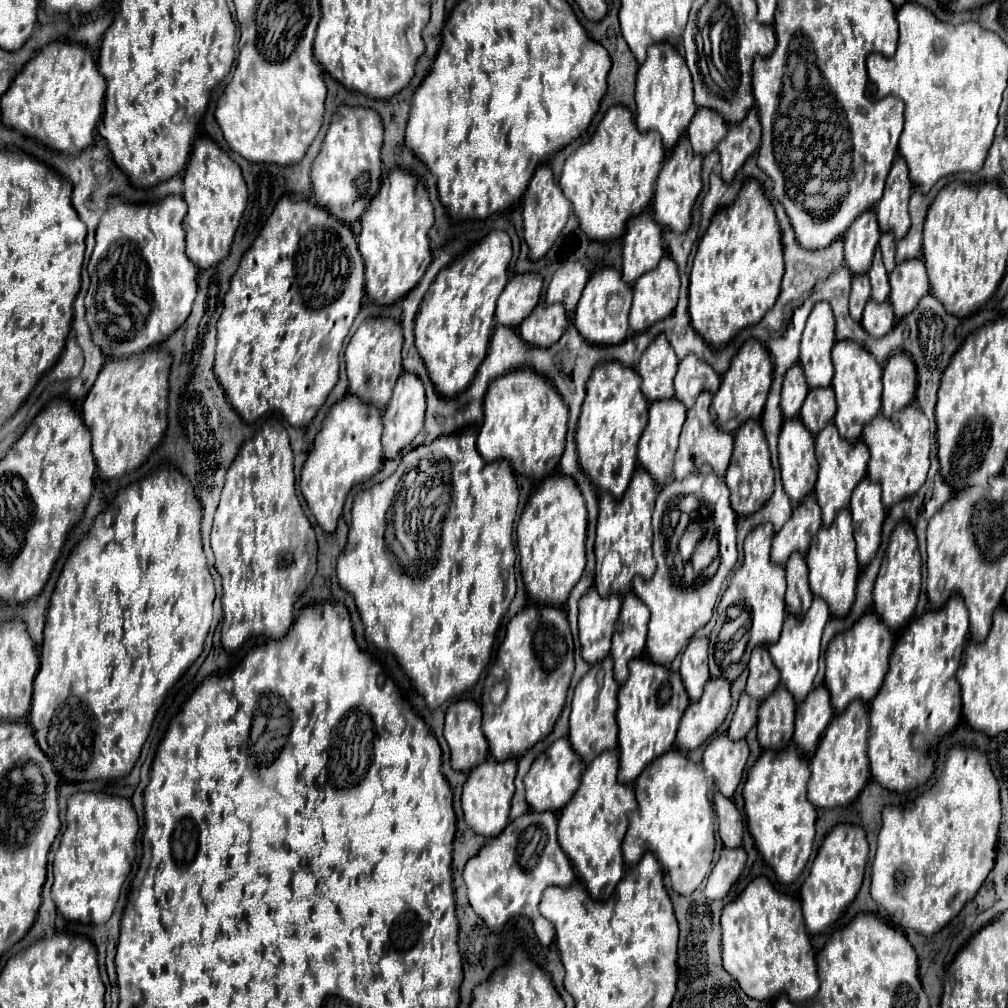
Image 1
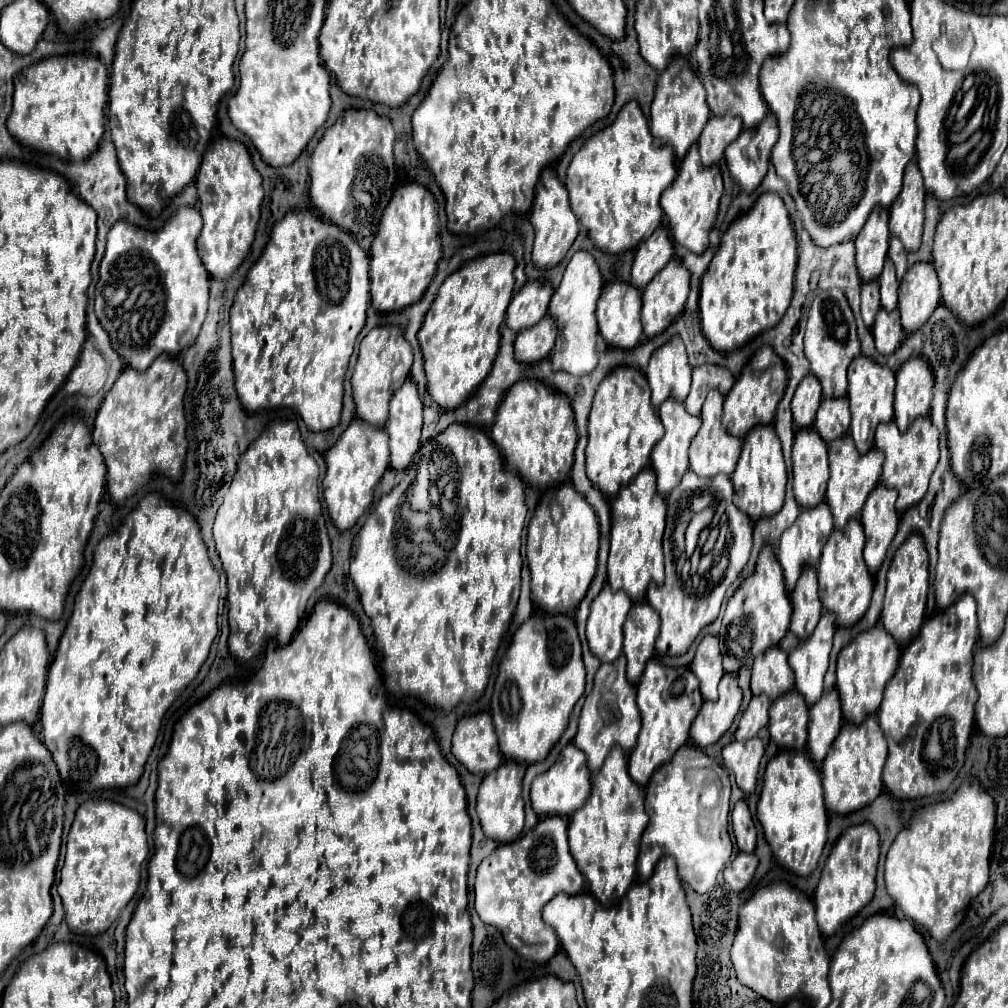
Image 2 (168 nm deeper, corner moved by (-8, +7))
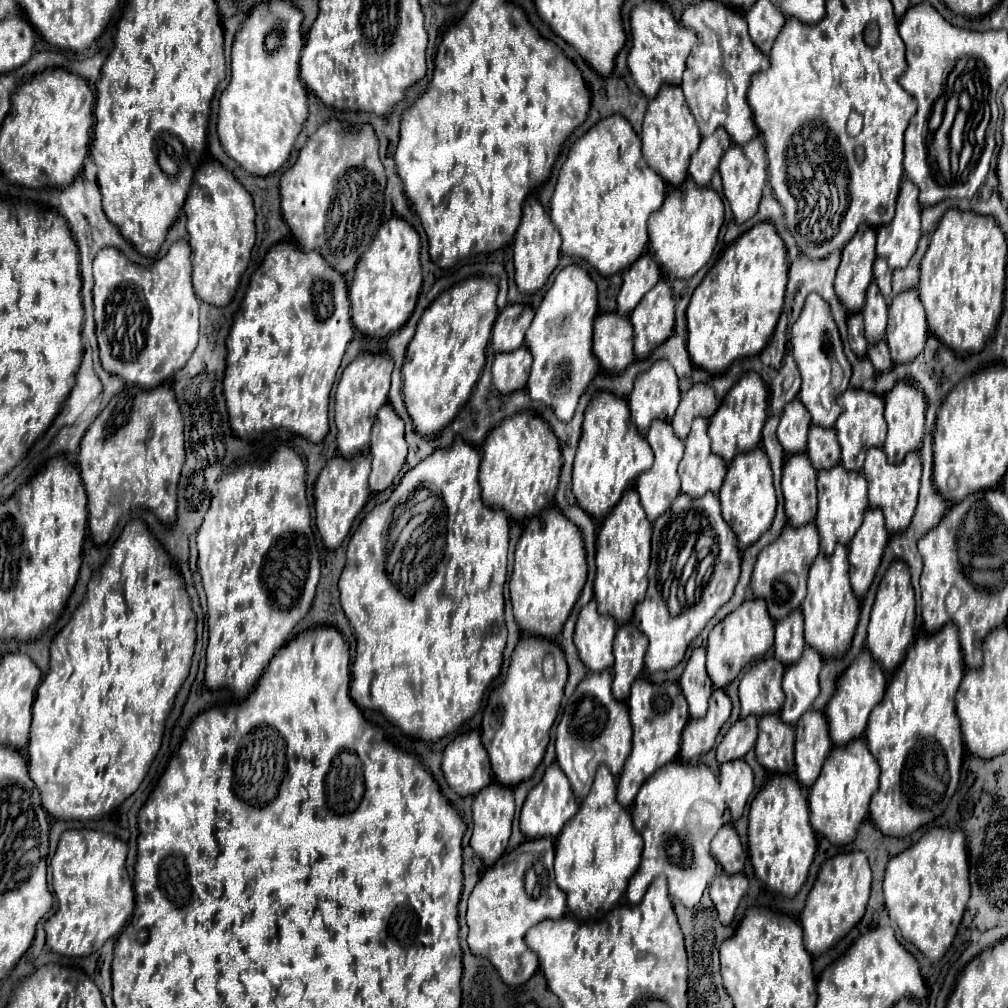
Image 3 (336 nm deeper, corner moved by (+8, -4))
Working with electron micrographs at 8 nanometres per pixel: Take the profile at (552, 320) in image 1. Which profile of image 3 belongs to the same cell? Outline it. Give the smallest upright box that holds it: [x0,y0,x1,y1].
[492,346,532,396]

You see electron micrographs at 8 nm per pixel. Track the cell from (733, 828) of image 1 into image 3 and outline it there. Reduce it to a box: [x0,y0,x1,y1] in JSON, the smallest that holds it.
[712,824,746,874]

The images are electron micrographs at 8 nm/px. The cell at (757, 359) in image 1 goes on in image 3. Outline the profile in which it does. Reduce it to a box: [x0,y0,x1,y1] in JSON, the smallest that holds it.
[708,372,768,462]

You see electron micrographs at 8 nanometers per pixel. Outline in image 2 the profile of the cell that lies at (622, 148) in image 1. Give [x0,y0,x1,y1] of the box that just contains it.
[566,101,676,255]

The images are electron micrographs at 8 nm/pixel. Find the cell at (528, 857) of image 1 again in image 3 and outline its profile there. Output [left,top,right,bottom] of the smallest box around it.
[468,840,566,986]

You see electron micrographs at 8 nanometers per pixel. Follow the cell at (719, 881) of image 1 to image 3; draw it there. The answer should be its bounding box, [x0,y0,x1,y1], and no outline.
[710,872,748,924]

